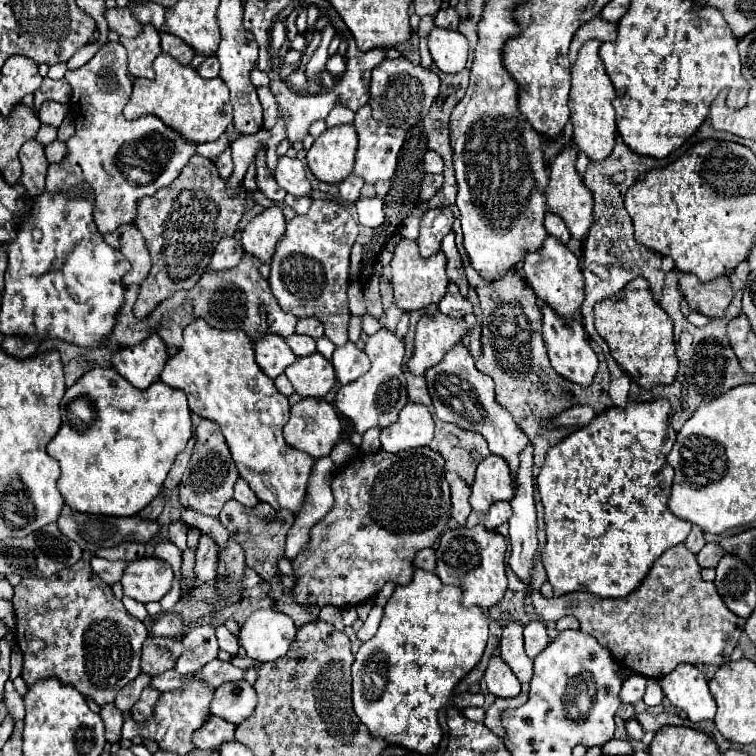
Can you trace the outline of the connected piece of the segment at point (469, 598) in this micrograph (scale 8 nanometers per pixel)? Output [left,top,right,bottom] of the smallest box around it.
[437,527,507,609]

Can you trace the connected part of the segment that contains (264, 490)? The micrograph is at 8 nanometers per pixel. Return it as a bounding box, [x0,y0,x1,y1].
[161,319,315,515]

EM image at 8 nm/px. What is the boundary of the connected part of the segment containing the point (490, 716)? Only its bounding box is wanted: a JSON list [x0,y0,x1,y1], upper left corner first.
[483,693,527,737]

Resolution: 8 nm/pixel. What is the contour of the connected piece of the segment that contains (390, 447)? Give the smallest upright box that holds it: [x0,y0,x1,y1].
[381,403,433,453]

